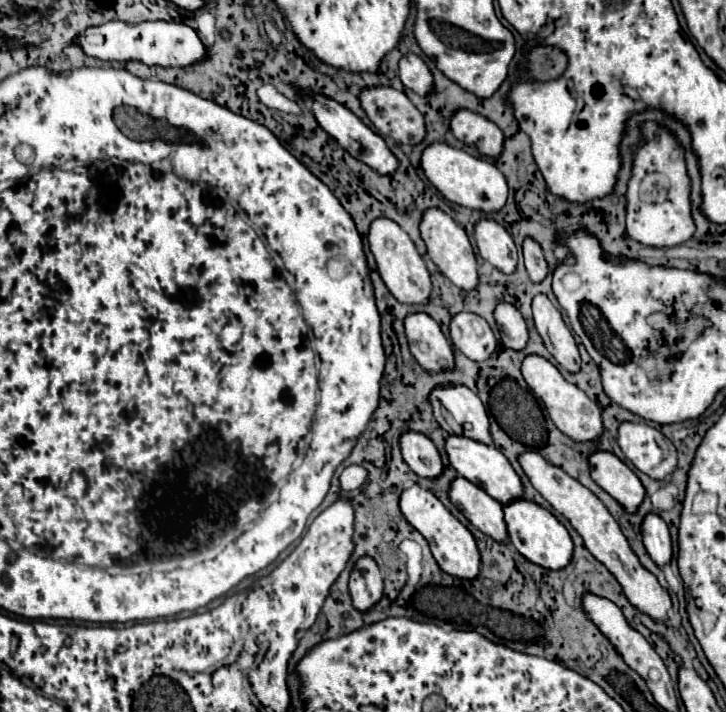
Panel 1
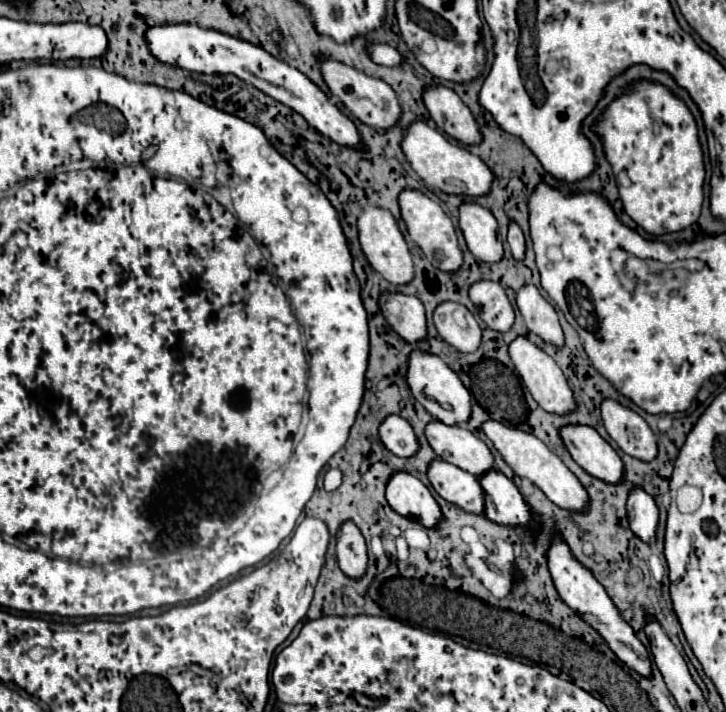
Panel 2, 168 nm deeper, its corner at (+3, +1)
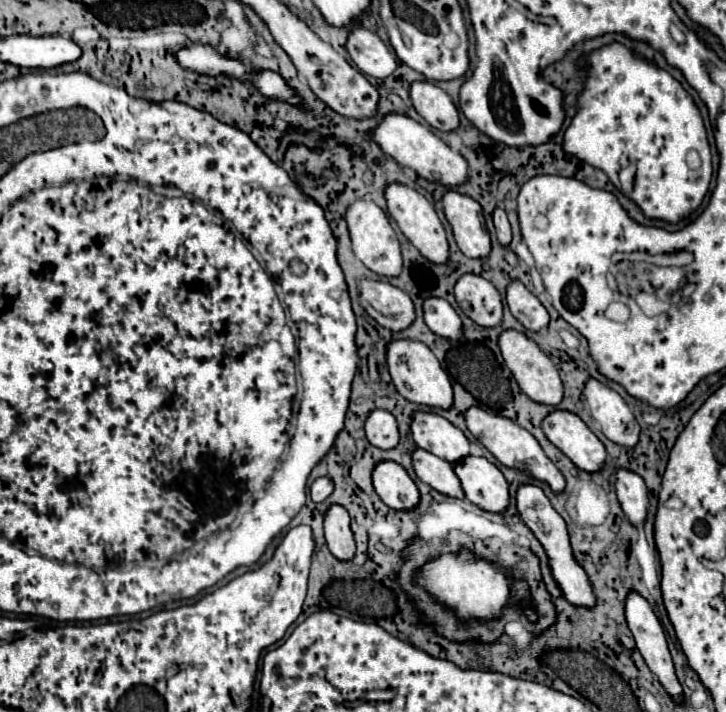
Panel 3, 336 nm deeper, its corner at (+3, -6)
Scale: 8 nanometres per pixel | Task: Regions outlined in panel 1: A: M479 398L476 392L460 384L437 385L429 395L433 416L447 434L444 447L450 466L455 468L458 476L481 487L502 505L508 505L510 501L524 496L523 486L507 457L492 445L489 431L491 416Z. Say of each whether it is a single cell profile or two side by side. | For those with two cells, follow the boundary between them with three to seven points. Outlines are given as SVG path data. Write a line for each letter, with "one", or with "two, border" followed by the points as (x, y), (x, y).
A: two, border (447, 435), (468, 436), (491, 444)

